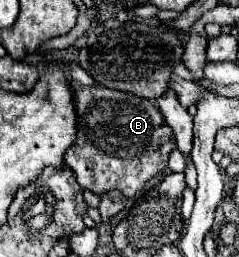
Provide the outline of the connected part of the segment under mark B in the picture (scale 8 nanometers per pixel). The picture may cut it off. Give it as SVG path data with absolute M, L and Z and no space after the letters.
M74 87L74 103L78 115L78 141L66 151L64 159L84 191L104 195L110 189L118 189L126 197L134 197L148 185L150 179L154 179L168 167L168 157L176 149L174 133L152 101L106 87Z

